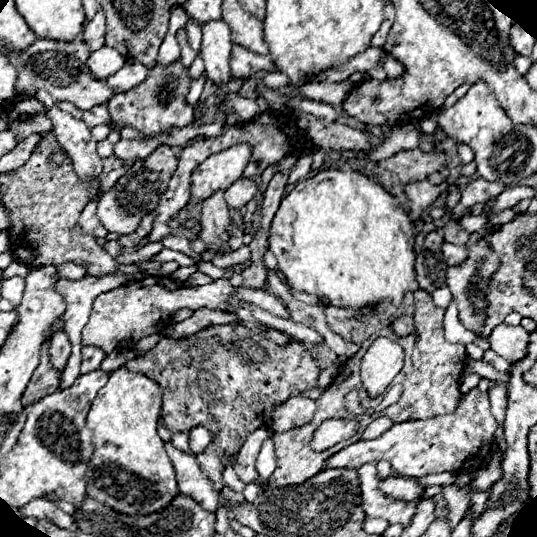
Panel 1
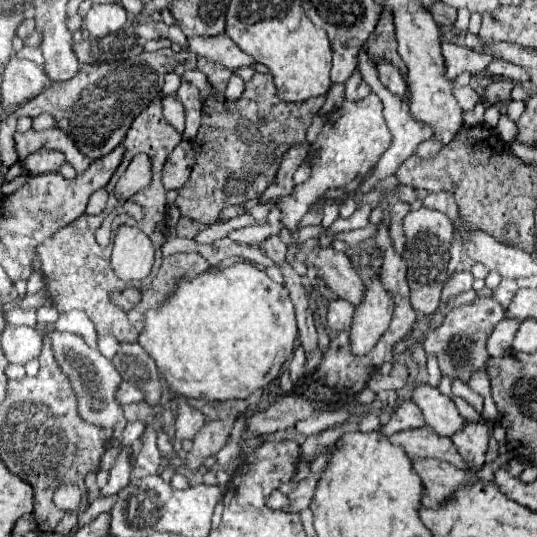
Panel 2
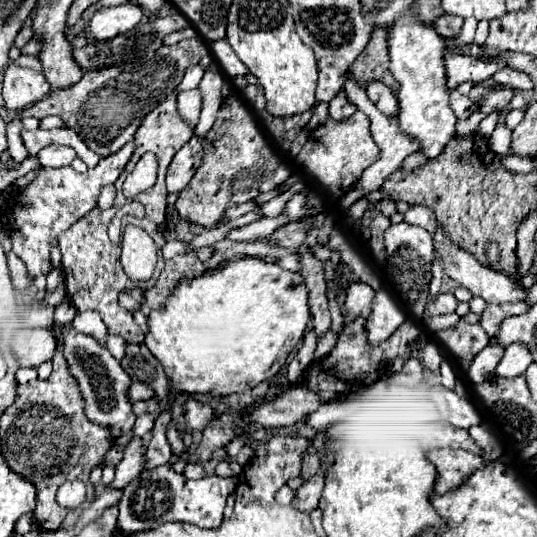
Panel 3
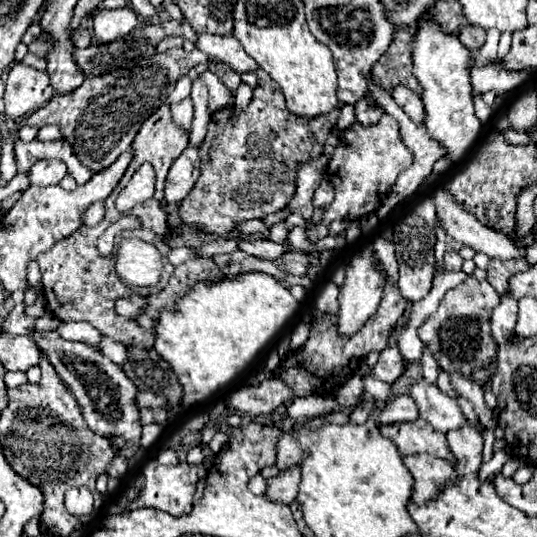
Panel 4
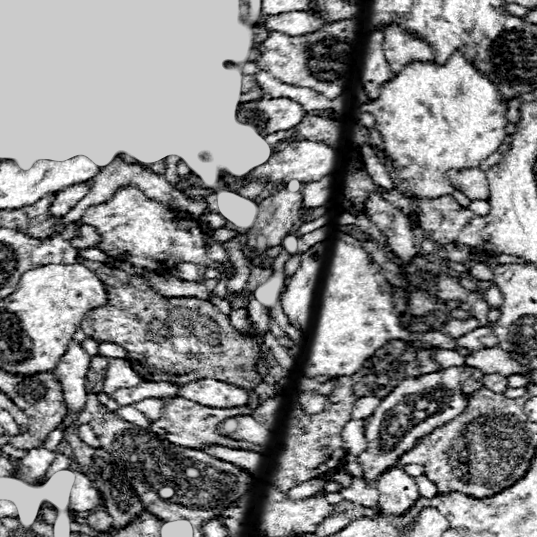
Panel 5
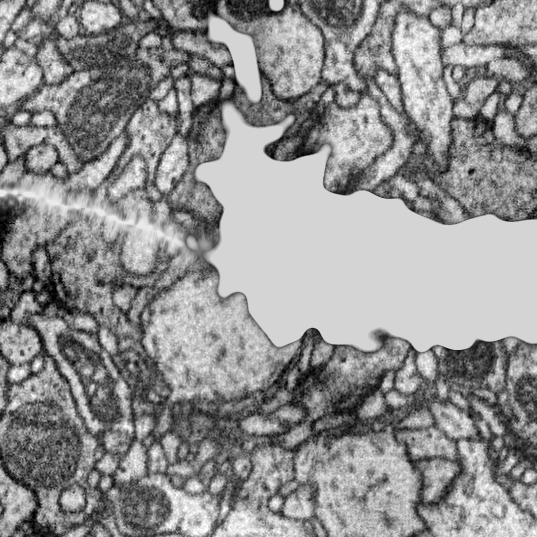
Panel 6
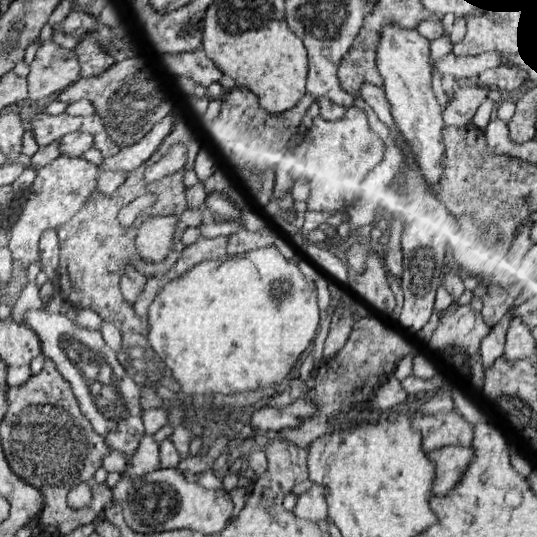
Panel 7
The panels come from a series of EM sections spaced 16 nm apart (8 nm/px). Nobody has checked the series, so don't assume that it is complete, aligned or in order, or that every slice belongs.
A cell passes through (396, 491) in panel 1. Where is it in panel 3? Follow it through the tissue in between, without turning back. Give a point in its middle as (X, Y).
(55, 156)

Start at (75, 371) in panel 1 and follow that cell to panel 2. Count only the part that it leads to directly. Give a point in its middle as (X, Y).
(407, 133)

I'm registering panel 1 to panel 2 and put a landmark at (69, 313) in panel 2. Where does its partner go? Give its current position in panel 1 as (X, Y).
(456, 342)

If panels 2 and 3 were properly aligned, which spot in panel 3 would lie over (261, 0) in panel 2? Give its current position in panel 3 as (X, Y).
(258, 10)

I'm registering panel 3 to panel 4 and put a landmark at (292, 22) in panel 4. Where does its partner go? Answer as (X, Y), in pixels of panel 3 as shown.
(281, 26)

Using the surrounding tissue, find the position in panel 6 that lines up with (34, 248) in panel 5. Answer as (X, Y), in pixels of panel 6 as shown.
(346, 45)

